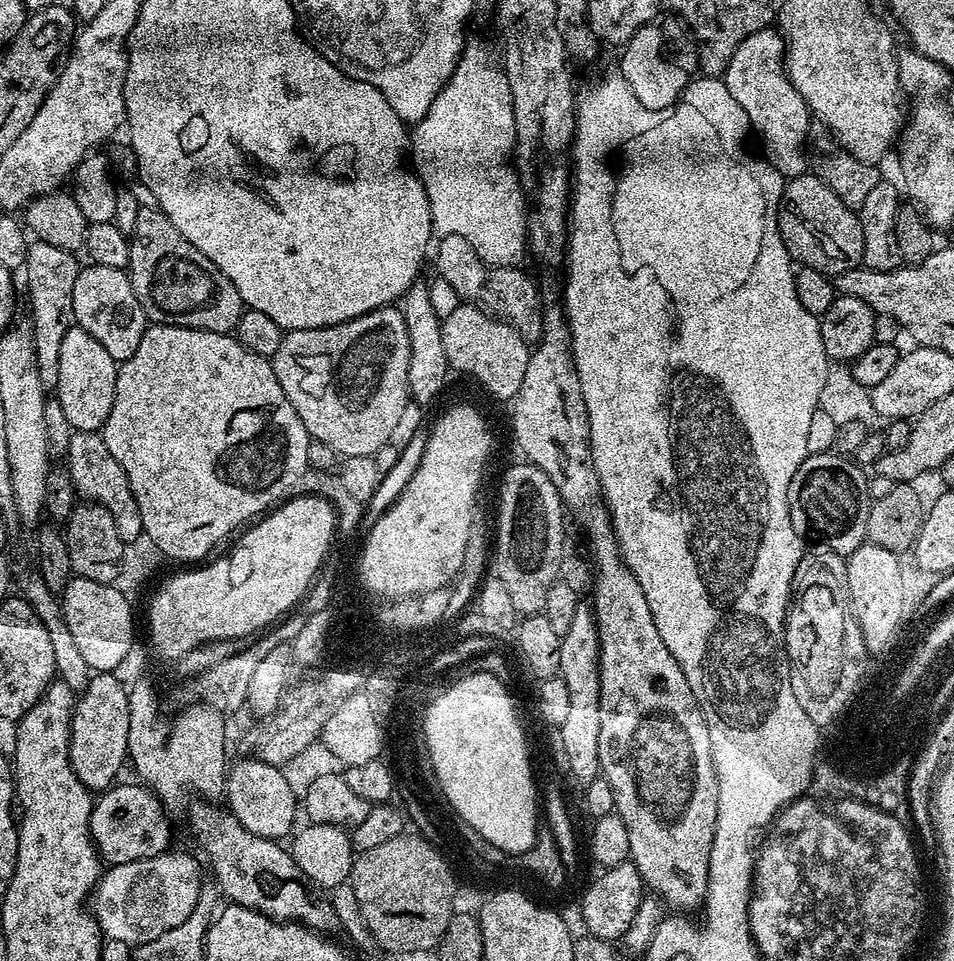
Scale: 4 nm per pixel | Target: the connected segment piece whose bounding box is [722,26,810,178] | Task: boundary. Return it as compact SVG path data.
M769 26L746 37L738 46L738 50L734 50L722 79L726 90L730 90L730 98L734 102L738 102L738 106L742 106L742 110L746 110L751 131L755 135L756 132L760 135L760 140L764 143L763 159L785 178L805 175L810 113L802 94L798 94L798 90L794 90L792 79L788 77L788 72L784 69L784 37L780 35L779 31L775 27Z

